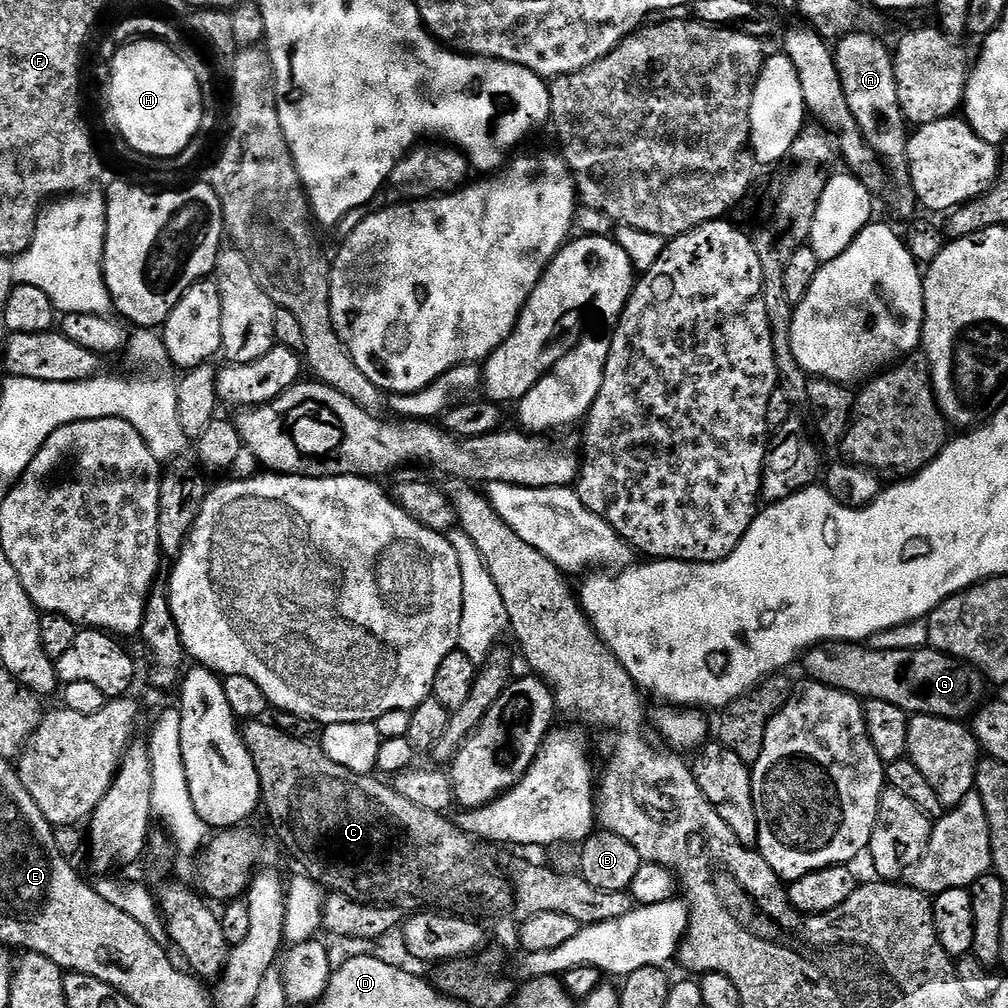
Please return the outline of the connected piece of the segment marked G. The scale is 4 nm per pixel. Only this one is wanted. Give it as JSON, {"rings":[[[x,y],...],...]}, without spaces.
{"rings":[[[860,642],[821,644],[803,657],[813,681],[865,700],[890,702],[903,712],[967,721],[985,703],[985,677],[971,664],[927,646],[906,650],[874,650]]]}

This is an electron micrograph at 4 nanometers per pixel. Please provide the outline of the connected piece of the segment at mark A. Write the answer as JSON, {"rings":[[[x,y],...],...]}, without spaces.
{"rings":[[[852,32],[834,44],[836,69],[846,94],[848,109],[854,114],[864,141],[885,165],[903,165],[908,159],[910,125],[899,102],[896,62],[890,48],[870,32]]]}

